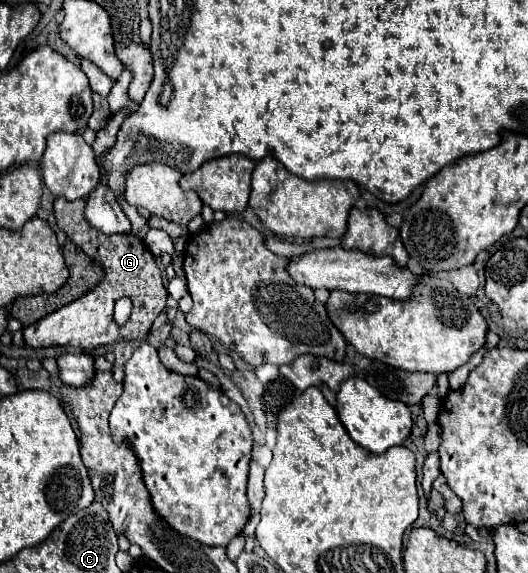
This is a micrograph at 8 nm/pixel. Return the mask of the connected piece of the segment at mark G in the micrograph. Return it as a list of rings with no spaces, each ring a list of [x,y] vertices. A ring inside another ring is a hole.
[[[56,199],[54,201],[54,215],[58,227],[68,235],[68,239],[78,245],[88,257],[92,257],[96,263],[100,263],[106,271],[104,281],[96,285],[96,289],[88,291],[74,303],[58,309],[52,315],[46,315],[38,323],[24,329],[24,341],[28,347],[40,349],[40,347],[58,347],[58,345],[72,345],[82,351],[96,349],[100,345],[108,345],[116,341],[118,337],[126,339],[142,339],[148,335],[154,319],[164,311],[166,307],[166,289],[162,283],[162,273],[154,263],[154,255],[150,253],[148,245],[134,235],[112,235],[106,237],[100,231],[94,231],[84,221],[84,201],[66,201]],[[122,297],[130,297],[134,311],[130,315],[130,321],[124,327],[118,327],[112,319],[114,303]]]

